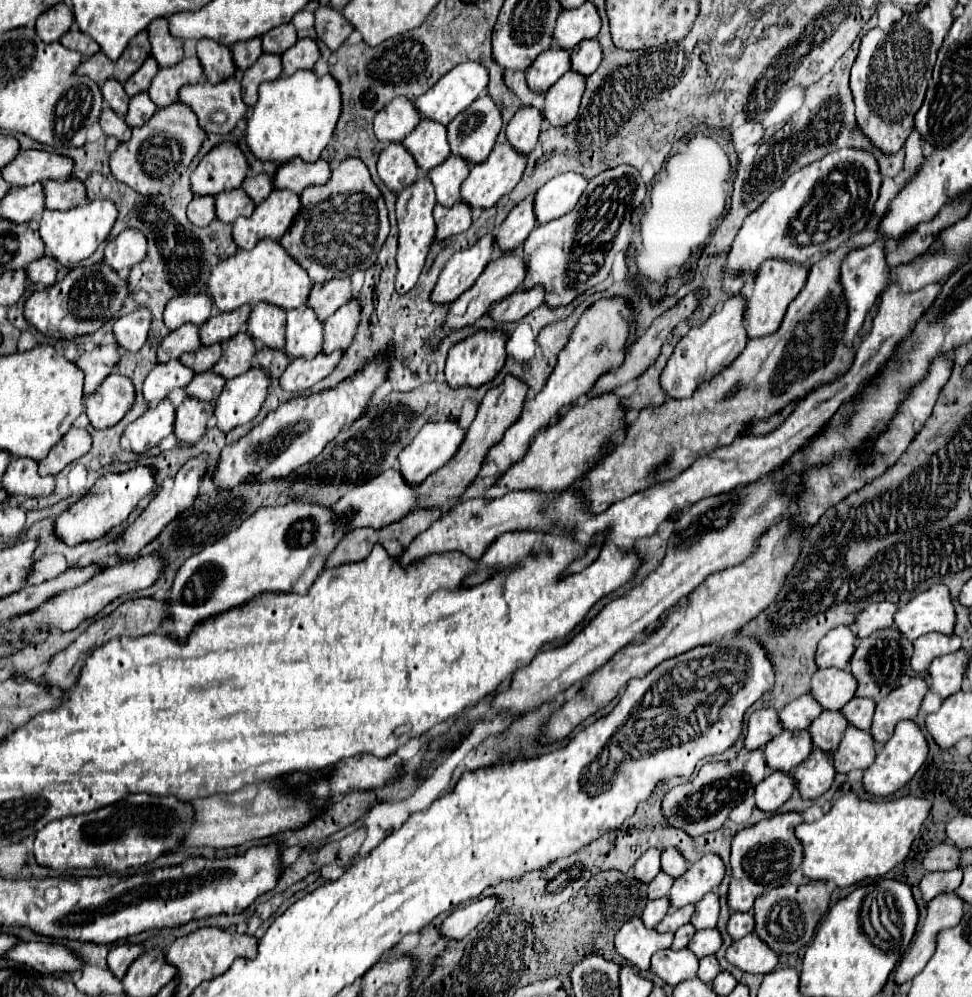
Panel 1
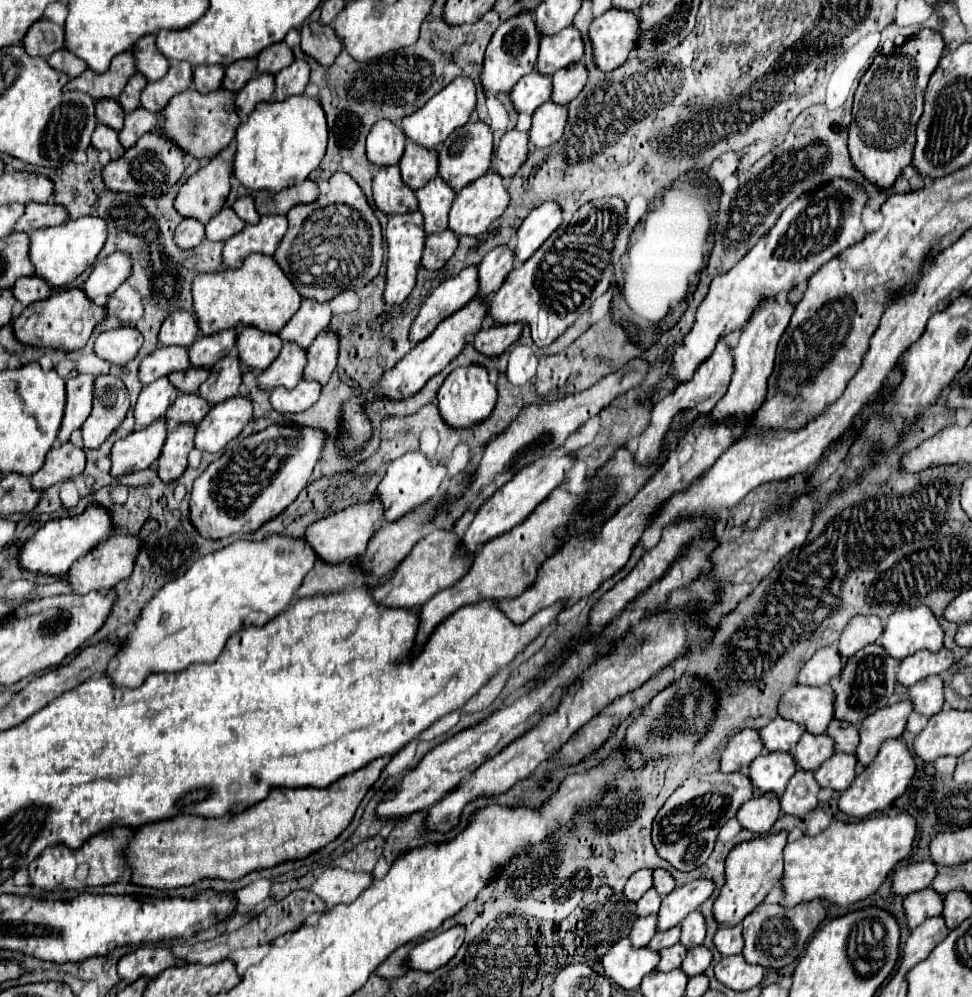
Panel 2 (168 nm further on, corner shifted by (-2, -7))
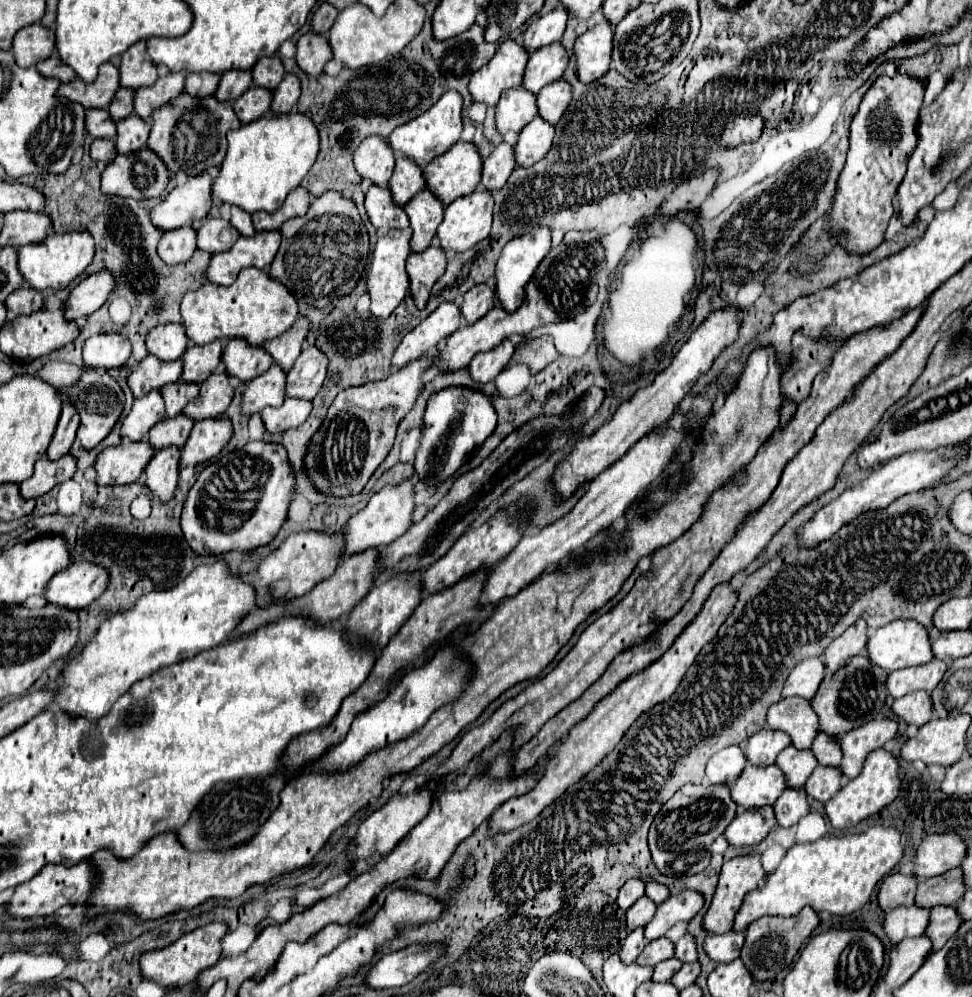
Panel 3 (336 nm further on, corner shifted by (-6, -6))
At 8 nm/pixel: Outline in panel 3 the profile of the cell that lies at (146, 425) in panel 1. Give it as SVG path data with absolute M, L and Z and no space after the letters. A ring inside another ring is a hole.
M146 440L108 446L96 458L96 472L98 472L96 482L100 486L132 484L140 480L152 456L154 456L154 448L150 448Z

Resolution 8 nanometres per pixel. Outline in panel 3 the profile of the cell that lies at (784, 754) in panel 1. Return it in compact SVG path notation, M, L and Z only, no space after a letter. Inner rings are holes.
M748 764L736 784L730 788L732 800L740 808L754 808L774 804L776 798L786 790L786 776L782 770L772 766L754 766Z

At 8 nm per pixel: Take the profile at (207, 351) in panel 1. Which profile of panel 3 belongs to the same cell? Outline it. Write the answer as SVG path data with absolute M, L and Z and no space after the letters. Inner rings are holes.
M176 380L174 384L166 384L166 388L160 388L164 400L166 400L166 418L176 416L184 410L184 406L198 396L198 384L194 382L184 382L184 380Z

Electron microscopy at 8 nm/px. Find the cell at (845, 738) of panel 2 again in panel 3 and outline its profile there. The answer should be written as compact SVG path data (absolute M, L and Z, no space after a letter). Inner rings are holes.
M820 732L812 744L812 752L824 766L840 766L842 762L842 748L836 738L828 736L826 732Z

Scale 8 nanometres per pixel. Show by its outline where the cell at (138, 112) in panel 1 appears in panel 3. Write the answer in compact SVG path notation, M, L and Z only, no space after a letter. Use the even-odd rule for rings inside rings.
M130 114L126 120L120 120L116 126L118 126L118 136L116 136L118 154L138 152L142 146L146 146L150 134L148 120L142 120L138 114Z

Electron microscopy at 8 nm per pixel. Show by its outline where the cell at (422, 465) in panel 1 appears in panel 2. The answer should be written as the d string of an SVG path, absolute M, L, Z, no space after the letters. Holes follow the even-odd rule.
M420 451L406 453L404 457L396 459L388 467L388 471L386 471L384 479L380 481L376 495L374 495L382 505L384 521L398 521L398 517L404 517L406 513L412 513L414 509L432 501L438 495L438 489L440 489L440 483L444 481L444 477L446 477L446 465L434 465Z

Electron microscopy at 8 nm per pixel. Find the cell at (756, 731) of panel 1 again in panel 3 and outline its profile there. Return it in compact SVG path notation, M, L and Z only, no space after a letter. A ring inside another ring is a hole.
M728 746L722 752L716 752L716 756L706 766L706 780L710 784L734 784L742 770L746 768L748 760L740 746Z

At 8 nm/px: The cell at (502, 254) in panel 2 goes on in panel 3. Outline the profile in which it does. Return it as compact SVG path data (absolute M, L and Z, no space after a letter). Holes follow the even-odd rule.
M476 284L474 288L470 288L464 294L464 300L462 300L460 308L462 308L462 316L466 318L466 322L474 324L490 308L494 308L494 304L496 304L496 290L494 290L494 286Z

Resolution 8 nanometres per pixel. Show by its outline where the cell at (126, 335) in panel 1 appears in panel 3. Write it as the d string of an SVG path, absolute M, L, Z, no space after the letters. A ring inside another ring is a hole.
M96 334L84 344L84 362L88 368L120 368L132 354L132 344L126 336Z

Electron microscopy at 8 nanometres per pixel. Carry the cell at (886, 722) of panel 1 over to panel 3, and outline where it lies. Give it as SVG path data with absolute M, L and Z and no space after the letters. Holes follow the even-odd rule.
M880 718L880 720L870 720L840 736L838 742L842 744L844 752L840 764L842 774L848 778L858 776L858 772L862 772L866 756L872 750L882 748L888 740L896 736L896 732L898 732L898 722L894 718Z

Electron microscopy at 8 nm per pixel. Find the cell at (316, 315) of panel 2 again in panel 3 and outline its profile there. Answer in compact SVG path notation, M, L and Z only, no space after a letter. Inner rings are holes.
M300 316L282 336L270 340L264 344L264 348L272 354L276 364L282 364L282 368L288 372L296 358L302 352L302 342L306 340L310 332L310 320L306 316Z

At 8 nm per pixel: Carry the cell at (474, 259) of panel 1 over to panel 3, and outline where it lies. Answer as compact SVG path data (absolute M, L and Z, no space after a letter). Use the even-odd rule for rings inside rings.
M442 302L428 318L424 318L412 332L402 338L394 352L392 368L402 368L404 364L434 350L438 342L446 340L460 328L460 318L462 312L456 302Z

